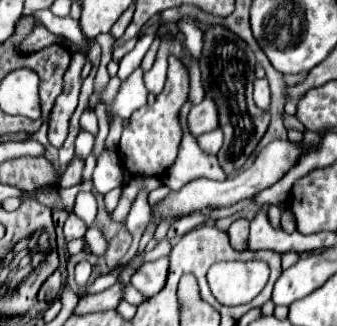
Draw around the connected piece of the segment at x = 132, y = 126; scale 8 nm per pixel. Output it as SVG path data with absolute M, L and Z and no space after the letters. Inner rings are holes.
M169 56L169 70L167 70L167 82L163 92L157 96L155 104L145 104L131 114L121 136L119 158L125 170L131 172L131 176L163 176L165 170L175 162L177 148L181 142L179 112L187 102L187 92L189 92L187 70L175 56Z

